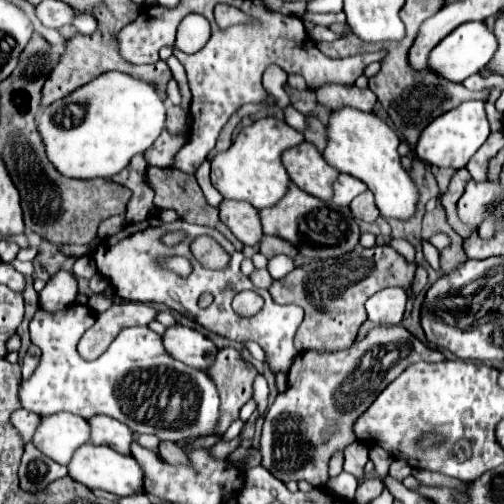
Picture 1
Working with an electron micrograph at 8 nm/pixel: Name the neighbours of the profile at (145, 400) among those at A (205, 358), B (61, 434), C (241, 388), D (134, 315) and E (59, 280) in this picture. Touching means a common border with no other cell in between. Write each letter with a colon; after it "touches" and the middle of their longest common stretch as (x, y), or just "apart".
A: touches (177, 359)
B: touches (67, 412)
C: touches (218, 397)
D: touches (108, 346)
E: touches (57, 310)

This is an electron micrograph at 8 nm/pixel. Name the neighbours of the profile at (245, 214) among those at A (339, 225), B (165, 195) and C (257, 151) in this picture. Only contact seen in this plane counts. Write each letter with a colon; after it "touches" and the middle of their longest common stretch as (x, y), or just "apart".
A: touches (260, 222)
B: touches (221, 219)
C: touches (242, 200)

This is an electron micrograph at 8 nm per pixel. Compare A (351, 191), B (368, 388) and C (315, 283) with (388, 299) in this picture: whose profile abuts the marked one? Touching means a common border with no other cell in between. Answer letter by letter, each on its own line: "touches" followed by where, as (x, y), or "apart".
A: apart
B: touches (391, 325)
C: touches (380, 290)

